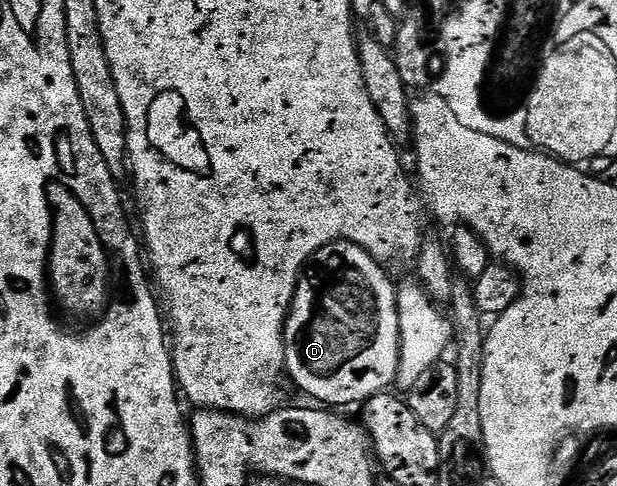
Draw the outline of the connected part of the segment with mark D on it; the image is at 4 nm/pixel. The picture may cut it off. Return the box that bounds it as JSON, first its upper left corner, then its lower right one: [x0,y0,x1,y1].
[285,241,401,407]

